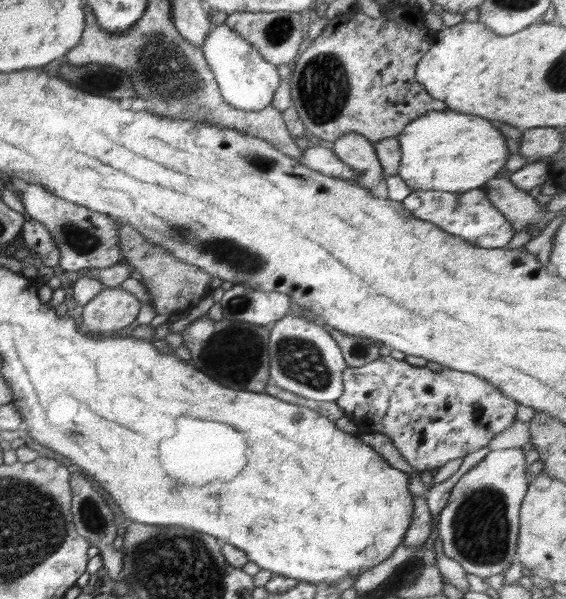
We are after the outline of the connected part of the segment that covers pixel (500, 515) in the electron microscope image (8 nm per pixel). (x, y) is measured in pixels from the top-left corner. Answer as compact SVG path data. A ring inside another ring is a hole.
M523 447L491 450L483 460L470 468L454 484L448 504L440 512L438 536L442 540L444 556L458 562L466 573L486 579L494 574L506 573L512 562L518 561L516 548L519 535L519 511L530 480L524 451Z

